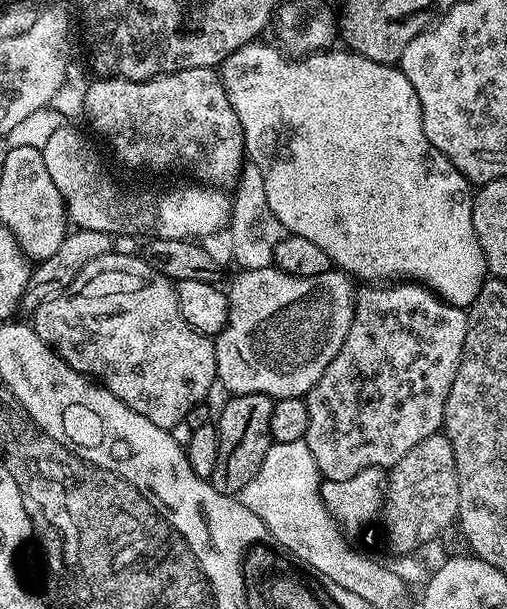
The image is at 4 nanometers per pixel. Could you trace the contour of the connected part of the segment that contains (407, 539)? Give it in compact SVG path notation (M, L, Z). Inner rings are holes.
M443 433L431 434L422 440L422 444L414 444L398 464L394 464L387 471L386 485L384 487L384 509L382 511L382 522L384 518L384 538L388 546L393 550L393 555L408 556L419 546L432 542L448 525L455 523L458 519L458 476L454 464L454 448L450 440Z

